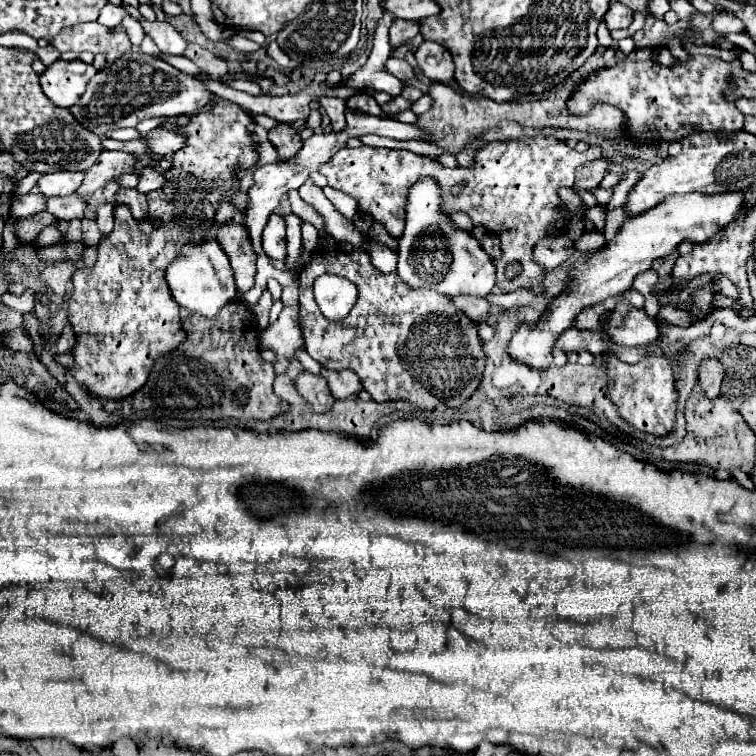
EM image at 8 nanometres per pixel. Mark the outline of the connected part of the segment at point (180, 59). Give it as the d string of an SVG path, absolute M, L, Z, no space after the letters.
M160 53L159 57L186 74L193 76L203 74L203 71L201 71L194 62L184 58L184 56L165 55Z

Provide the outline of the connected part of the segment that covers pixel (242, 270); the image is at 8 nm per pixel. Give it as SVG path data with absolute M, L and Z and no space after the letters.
M222 224L218 228L218 244L230 258L236 290L248 292L254 286L256 274L256 254L252 252L252 244L248 244L248 236L244 236L242 224Z

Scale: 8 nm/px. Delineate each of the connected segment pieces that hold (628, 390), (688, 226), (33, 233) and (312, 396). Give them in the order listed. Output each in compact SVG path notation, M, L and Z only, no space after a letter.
M608 354L608 358L608 394L618 406L620 416L642 432L666 436L676 420L676 390L670 358L648 358L634 366L620 362L614 354Z
M692 192L684 196L668 196L662 204L654 206L652 210L640 216L626 218L606 248L588 252L572 264L566 288L558 296L554 296L550 308L546 308L546 312L538 318L536 326L518 324L508 344L510 358L536 370L548 370L552 366L552 350L556 346L558 336L574 326L576 316L584 308L600 304L606 298L628 290L636 274L646 272L652 260L664 258L680 242L690 240L694 244L702 244L704 240L716 236L718 228L722 228L726 222L732 222L738 216L744 194L746 192L728 192L728 196L704 196Z
M40 212L40 214L34 214L34 216L28 216L28 218L20 218L18 224L16 224L16 236L20 242L34 242L36 236L40 234L40 230L44 226L50 226L54 224L54 216L48 214L48 212Z
M302 372L298 374L296 382L294 382L298 394L312 404L312 408L316 412L328 412L334 404L334 396L328 392L328 384L322 376L314 376L310 372Z

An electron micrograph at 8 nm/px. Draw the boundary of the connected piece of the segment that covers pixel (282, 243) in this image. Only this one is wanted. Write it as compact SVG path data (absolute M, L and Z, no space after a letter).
M272 214L264 232L262 232L262 244L264 252L272 260L284 260L286 258L286 224L284 218L278 214Z

